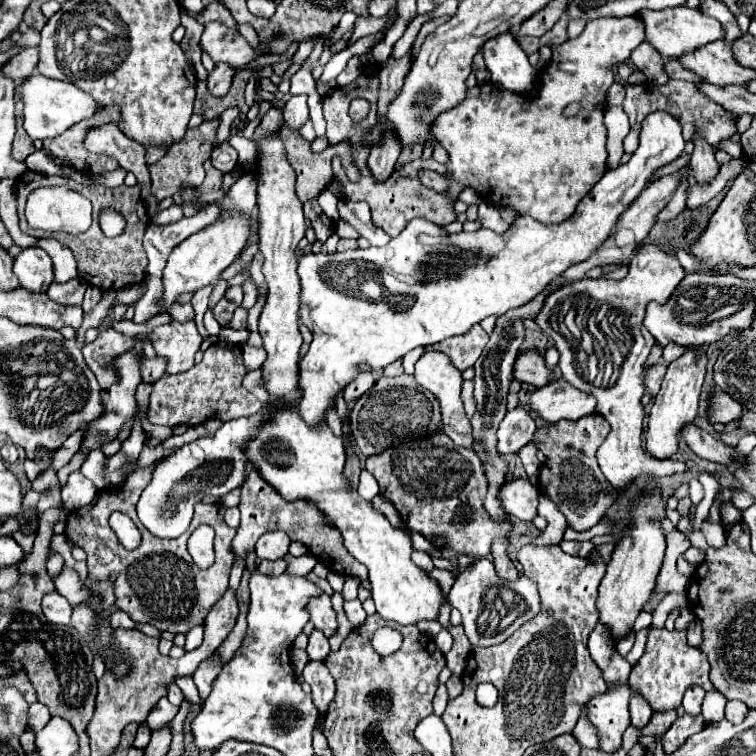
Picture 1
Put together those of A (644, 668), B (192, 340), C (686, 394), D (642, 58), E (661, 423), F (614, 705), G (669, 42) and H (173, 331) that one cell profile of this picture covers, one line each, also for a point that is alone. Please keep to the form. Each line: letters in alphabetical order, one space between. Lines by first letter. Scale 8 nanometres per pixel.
A
B H
C E
D
F
G

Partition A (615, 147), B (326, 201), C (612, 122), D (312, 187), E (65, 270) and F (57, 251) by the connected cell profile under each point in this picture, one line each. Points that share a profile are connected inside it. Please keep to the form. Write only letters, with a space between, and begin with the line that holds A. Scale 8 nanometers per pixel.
A C
B
D
E F

